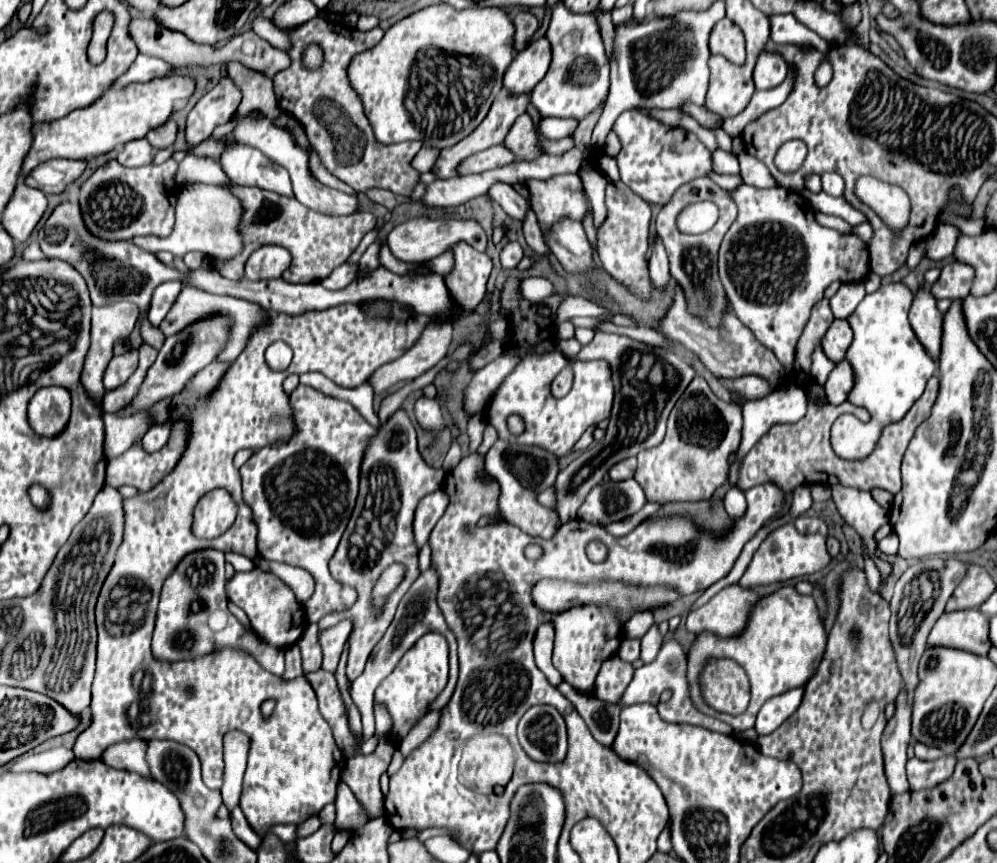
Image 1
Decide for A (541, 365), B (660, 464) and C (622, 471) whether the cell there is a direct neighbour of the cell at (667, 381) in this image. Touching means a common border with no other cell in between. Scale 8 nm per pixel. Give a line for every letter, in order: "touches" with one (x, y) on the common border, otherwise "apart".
A: touches (610, 376)
B: touches (667, 419)
C: touches (619, 461)

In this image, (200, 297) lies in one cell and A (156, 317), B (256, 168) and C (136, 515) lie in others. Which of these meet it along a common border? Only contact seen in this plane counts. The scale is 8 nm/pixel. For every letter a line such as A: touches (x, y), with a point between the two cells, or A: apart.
A: touches (171, 306)
B: apart
C: touches (251, 333)

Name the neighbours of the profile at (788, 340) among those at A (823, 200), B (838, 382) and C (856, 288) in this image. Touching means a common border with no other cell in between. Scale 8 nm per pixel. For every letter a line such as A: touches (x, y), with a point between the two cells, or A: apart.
A: touches (807, 201)
B: apart
C: touches (851, 281)

